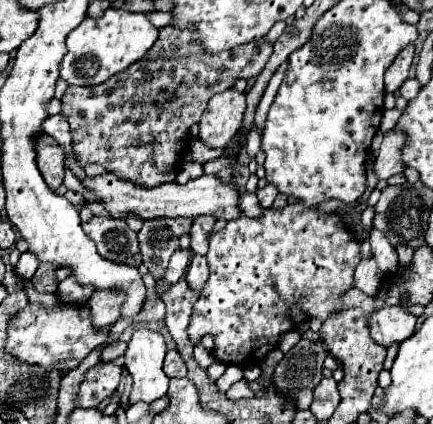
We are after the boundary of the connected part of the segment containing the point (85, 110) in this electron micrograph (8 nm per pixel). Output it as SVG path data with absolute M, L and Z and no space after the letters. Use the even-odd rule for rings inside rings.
M163 27L163 29L159 29L159 39L155 41L155 45L145 53L143 59L139 59L137 63L133 63L129 69L125 69L125 71L121 71L121 73L109 77L107 81L103 81L103 83L97 85L97 87L67 87L67 91L63 93L63 97L61 97L61 115L69 121L71 137L73 137L73 151L75 151L75 155L77 155L79 167L85 169L85 167L89 167L89 165L103 165L103 167L105 167L109 173L113 173L115 177L119 177L119 179L123 179L123 181L131 181L131 183L135 183L135 185L139 185L139 187L155 187L155 185L173 181L175 175L177 175L177 171L179 171L179 167L181 167L181 153L183 153L183 149L187 149L187 145L189 145L189 143L187 143L187 131L189 131L189 127L191 127L193 123L197 123L197 121L201 119L201 115L203 115L203 111L205 111L205 107L207 107L207 101L209 101L215 93L221 93L221 91L233 87L233 83L235 83L237 79L241 79L241 77L249 77L249 79L257 77L257 75L261 73L261 69L265 67L267 59L271 57L271 53L273 53L273 45L271 45L271 43L265 43L265 39L257 39L257 41L251 41L249 45L239 45L237 49L229 49L229 51L225 51L225 53L207 55L207 53L203 53L201 45L197 45L197 35L195 35L195 33L191 33L191 31L181 31L181 29L175 29L175 27ZM171 95L175 95L175 99L173 99L171 103L165 103L165 107L157 107L159 101L163 103L163 101L167 101Z

